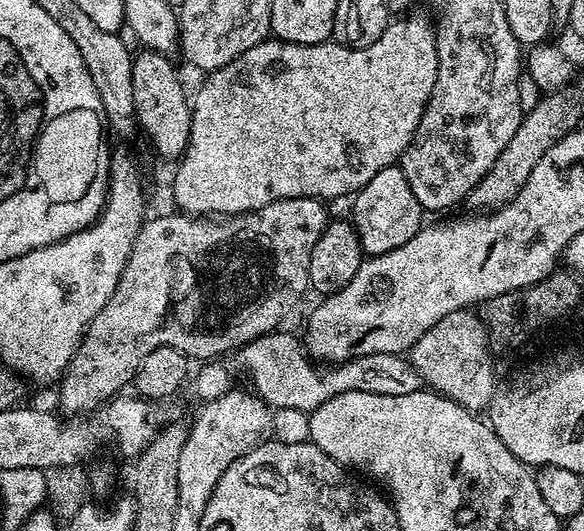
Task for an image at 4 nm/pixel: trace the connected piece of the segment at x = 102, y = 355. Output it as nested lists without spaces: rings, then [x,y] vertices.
[[[284,198],[254,210],[252,214],[235,214],[222,217],[220,220],[213,216],[194,216],[184,212],[172,212],[173,214],[165,214],[162,218],[150,217],[135,236],[131,256],[123,268],[123,276],[115,288],[111,300],[107,300],[107,304],[103,304],[99,316],[95,316],[95,320],[91,320],[91,324],[87,328],[87,332],[75,352],[75,356],[70,360],[67,369],[65,369],[65,373],[59,383],[62,410],[60,410],[60,413],[65,416],[81,416],[100,407],[108,402],[109,399],[118,397],[124,391],[121,389],[124,386],[128,387],[132,383],[143,356],[147,356],[147,352],[155,352],[155,348],[170,346],[179,352],[183,352],[193,360],[196,360],[196,358],[201,358],[200,360],[217,360],[222,357],[220,354],[229,354],[232,350],[233,353],[240,351],[242,346],[253,342],[259,336],[274,333],[280,327],[277,325],[284,320],[285,313],[296,304],[297,297],[304,290],[308,291],[310,289],[311,251],[315,249],[315,243],[319,240],[319,236],[323,236],[326,226],[331,221],[331,215],[325,211],[325,206],[326,203],[319,198]]]

